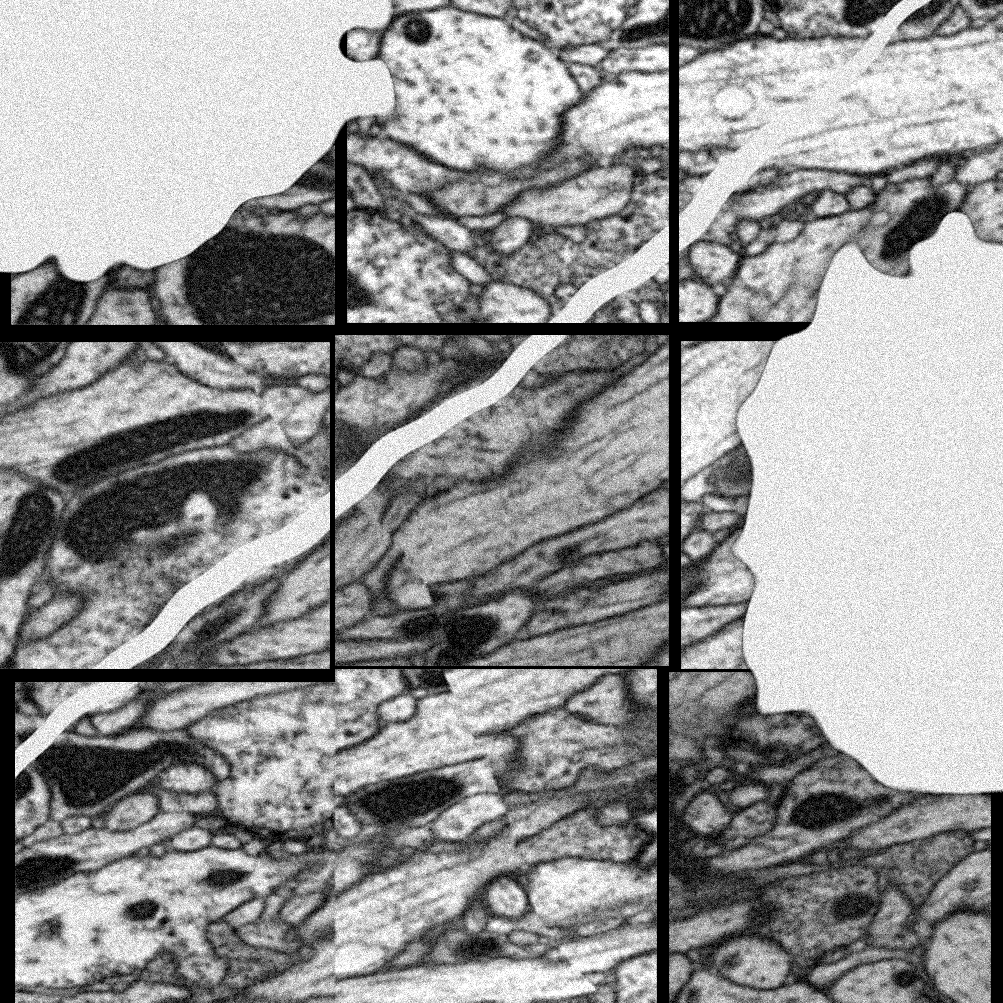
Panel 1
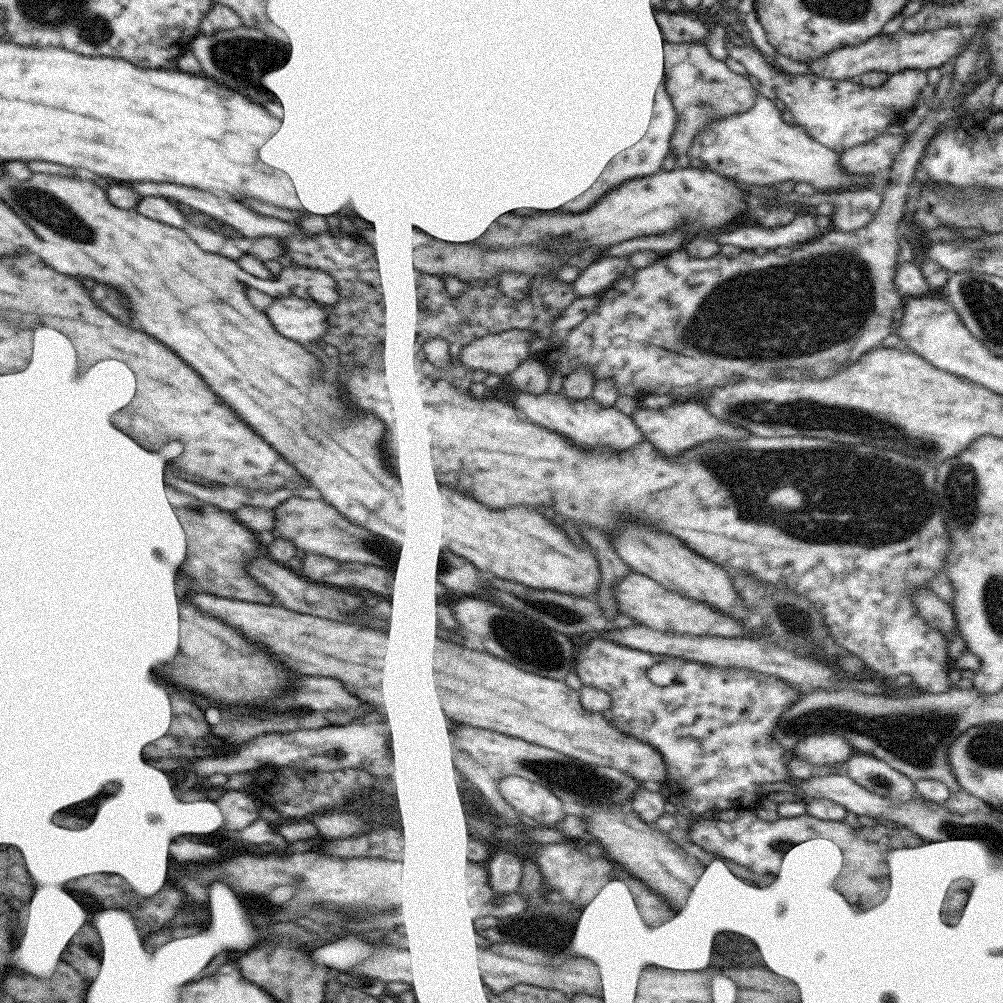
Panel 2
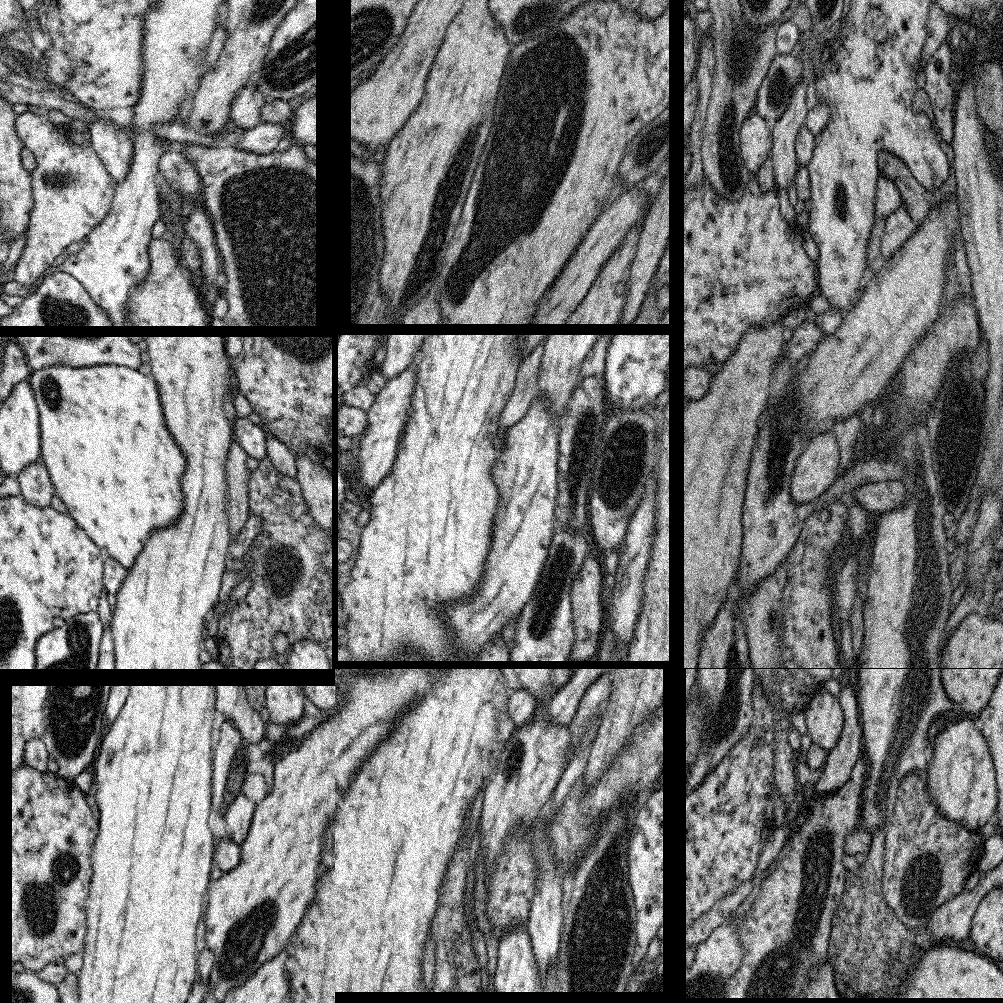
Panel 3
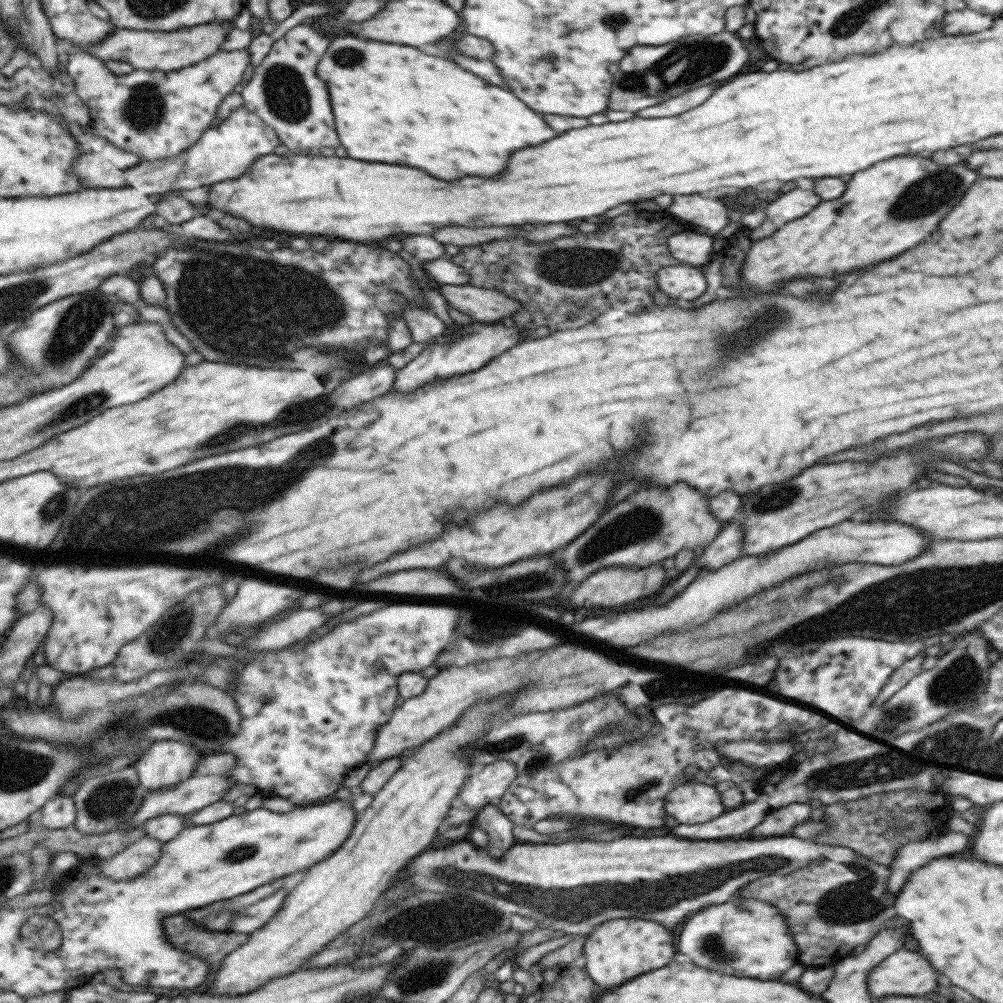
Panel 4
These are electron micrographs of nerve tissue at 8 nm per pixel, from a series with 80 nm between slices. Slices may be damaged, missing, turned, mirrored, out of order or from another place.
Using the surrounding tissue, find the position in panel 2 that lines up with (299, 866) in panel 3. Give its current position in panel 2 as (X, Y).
(90, 254)

